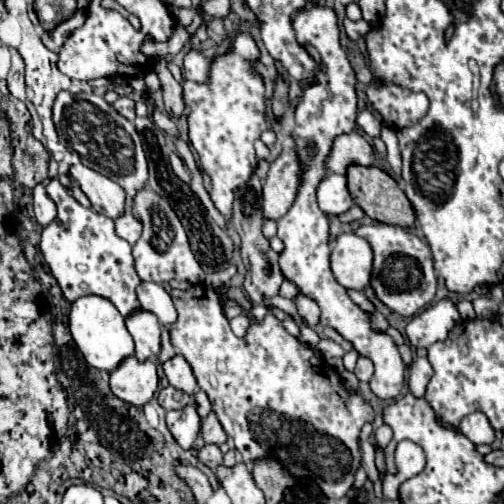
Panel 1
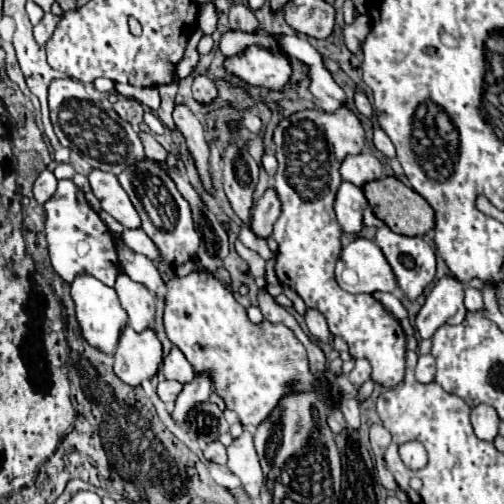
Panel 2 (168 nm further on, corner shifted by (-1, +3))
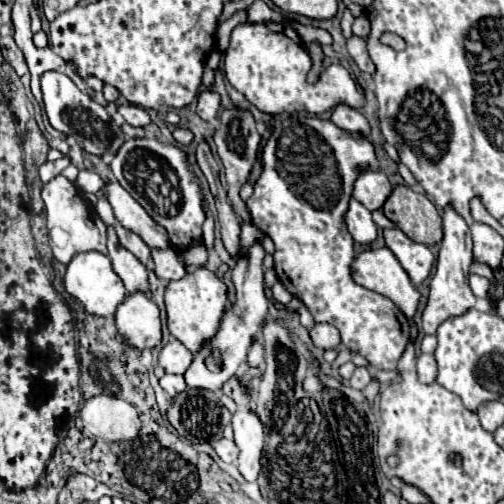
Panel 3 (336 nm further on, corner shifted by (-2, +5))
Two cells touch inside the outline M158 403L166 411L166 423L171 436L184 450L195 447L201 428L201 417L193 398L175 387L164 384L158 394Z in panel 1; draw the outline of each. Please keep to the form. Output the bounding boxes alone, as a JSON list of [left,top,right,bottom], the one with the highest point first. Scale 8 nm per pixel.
[[157,384,194,412],[166,403,201,450]]

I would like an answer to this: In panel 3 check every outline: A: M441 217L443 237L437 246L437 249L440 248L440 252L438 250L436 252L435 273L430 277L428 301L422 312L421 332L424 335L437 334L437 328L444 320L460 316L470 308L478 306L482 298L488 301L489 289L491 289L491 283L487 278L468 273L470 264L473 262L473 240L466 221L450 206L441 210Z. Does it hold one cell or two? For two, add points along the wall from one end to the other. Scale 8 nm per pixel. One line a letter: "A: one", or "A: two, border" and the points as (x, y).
A: two, border (469, 275), (469, 288), (479, 300)

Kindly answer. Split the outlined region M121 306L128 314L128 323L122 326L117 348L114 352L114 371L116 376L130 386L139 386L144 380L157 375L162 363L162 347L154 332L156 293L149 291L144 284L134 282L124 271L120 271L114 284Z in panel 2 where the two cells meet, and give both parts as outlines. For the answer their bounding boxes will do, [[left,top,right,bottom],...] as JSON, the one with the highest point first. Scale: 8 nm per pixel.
[[114,271,156,331],[114,323,162,386]]

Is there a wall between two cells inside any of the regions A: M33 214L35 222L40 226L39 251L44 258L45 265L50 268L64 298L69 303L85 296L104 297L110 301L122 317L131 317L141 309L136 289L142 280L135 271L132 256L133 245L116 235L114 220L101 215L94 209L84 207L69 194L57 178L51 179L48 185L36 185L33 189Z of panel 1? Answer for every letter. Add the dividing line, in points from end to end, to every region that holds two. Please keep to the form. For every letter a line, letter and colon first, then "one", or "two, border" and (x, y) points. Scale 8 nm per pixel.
A: two, border (45, 186), (45, 192), (53, 204), (55, 213), (51, 221), (40, 229)

